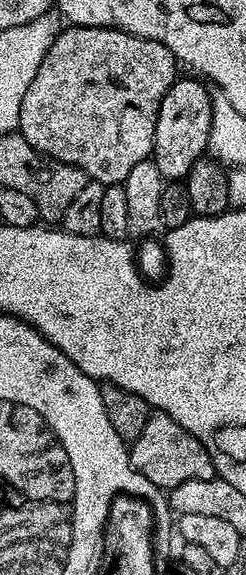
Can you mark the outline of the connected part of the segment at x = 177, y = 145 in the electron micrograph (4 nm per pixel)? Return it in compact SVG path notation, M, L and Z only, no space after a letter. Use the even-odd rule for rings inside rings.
M197 78L173 81L171 90L159 106L159 118L155 122L155 142L153 143L152 161L159 166L162 181L181 182L195 166L195 162L206 155L211 134L211 100L201 89L202 81Z

